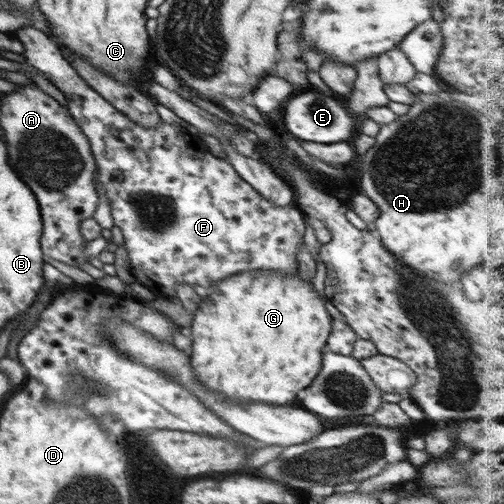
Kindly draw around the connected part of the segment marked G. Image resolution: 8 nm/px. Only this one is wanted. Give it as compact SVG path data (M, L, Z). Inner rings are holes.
M296 269L290 273L246 270L209 285L207 293L193 315L191 326L190 365L198 381L236 400L260 400L274 405L294 402L296 392L310 386L318 376L332 330L333 318L326 309L326 300L318 295L312 281L298 275Z

